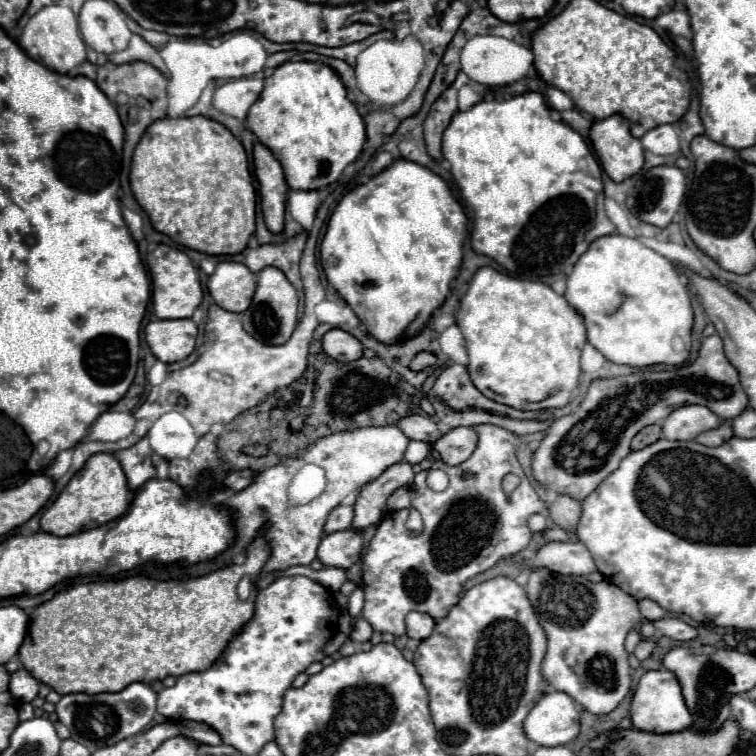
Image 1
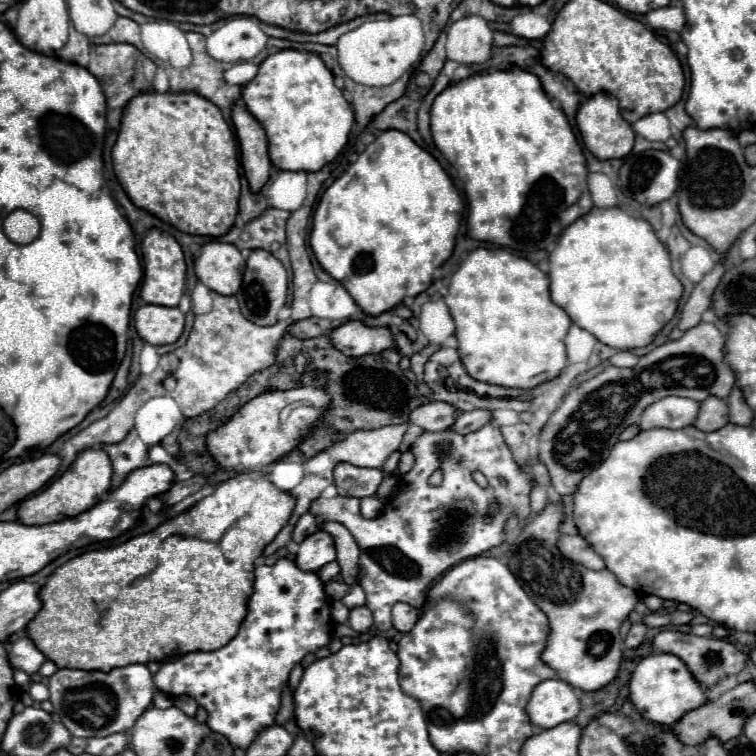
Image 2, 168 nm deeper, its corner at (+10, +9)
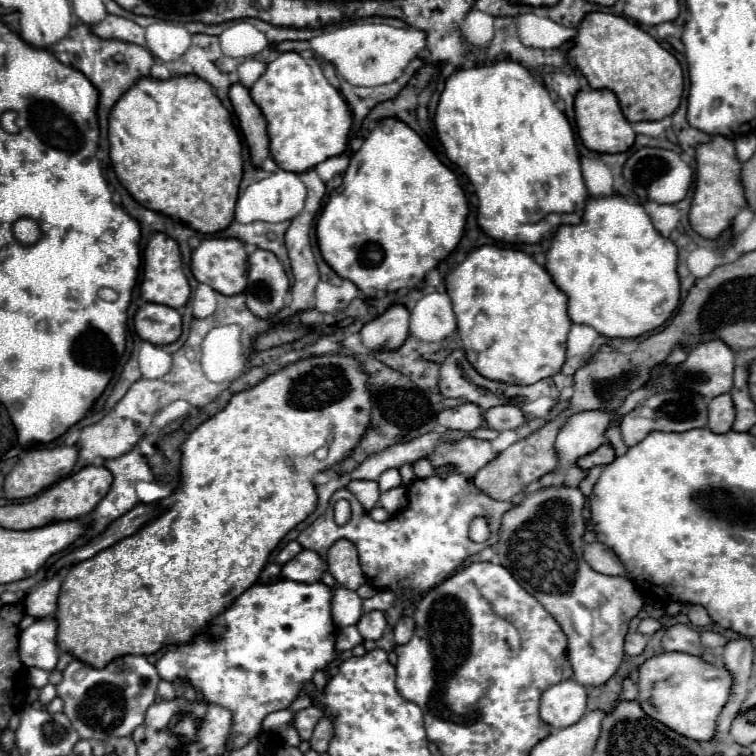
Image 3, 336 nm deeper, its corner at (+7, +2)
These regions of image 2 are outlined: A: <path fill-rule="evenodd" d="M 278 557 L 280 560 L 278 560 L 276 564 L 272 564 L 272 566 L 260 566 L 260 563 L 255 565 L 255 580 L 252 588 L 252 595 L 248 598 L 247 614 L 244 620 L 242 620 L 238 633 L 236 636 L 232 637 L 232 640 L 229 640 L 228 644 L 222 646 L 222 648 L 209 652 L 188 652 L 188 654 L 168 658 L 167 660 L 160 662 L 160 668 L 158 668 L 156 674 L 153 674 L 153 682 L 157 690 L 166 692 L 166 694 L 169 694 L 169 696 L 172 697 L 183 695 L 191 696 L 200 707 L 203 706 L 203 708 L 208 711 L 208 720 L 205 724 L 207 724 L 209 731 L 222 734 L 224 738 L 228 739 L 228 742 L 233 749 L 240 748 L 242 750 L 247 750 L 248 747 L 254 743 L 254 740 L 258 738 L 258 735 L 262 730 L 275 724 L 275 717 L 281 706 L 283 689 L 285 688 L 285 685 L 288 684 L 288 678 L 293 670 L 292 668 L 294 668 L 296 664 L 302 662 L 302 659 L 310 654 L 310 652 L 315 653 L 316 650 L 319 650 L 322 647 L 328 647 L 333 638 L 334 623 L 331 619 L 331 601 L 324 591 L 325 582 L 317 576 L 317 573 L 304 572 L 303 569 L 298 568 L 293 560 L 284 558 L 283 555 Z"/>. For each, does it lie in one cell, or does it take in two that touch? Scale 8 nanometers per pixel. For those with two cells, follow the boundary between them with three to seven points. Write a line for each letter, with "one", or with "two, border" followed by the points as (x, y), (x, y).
A: one

